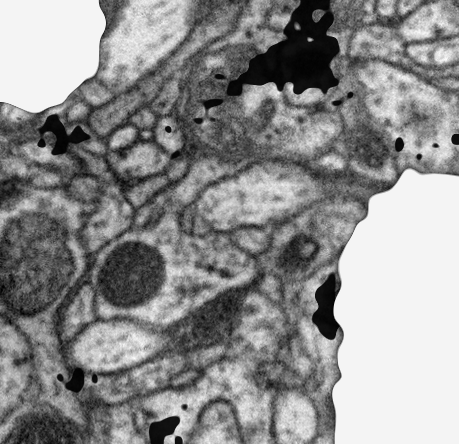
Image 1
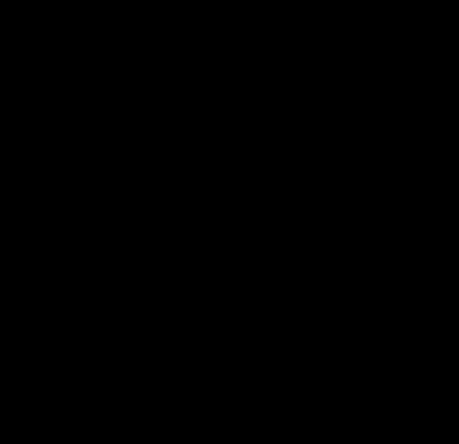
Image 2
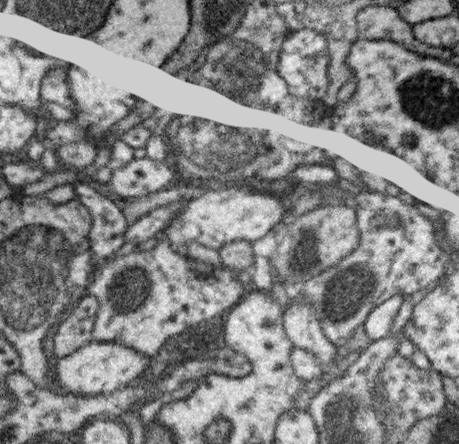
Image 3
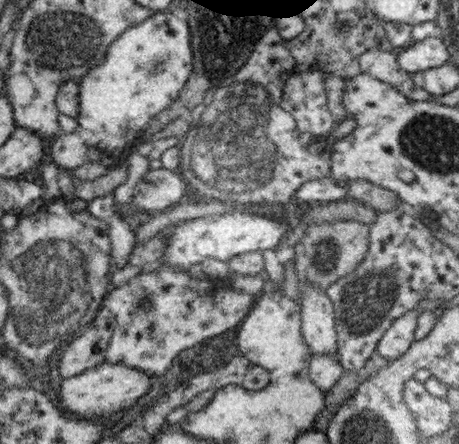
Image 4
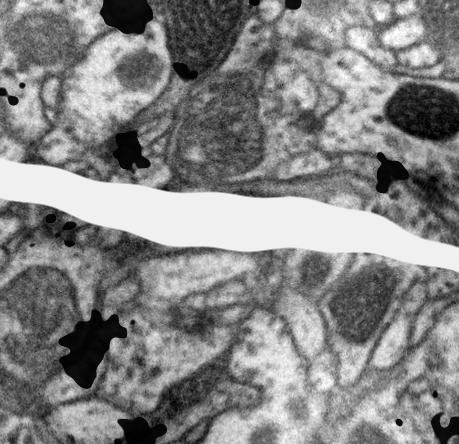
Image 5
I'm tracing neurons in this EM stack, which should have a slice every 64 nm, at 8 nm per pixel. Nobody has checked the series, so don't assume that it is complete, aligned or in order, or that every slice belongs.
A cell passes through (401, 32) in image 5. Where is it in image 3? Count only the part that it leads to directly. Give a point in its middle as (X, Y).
(435, 1)

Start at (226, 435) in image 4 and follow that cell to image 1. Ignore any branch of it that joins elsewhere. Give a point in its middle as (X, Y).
(248, 378)

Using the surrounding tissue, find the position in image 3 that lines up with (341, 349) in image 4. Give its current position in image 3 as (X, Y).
(325, 335)

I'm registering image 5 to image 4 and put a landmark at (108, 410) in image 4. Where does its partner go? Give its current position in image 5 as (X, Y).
(104, 441)

